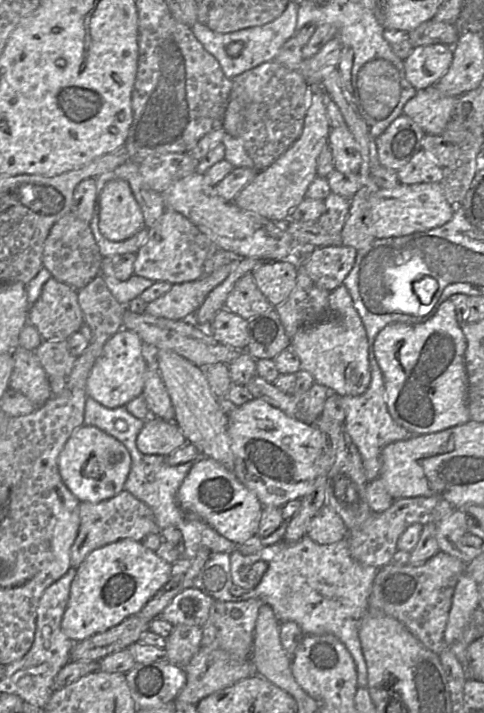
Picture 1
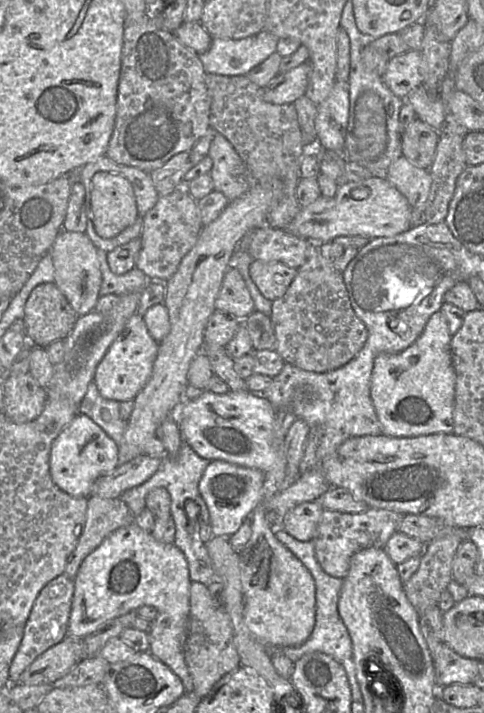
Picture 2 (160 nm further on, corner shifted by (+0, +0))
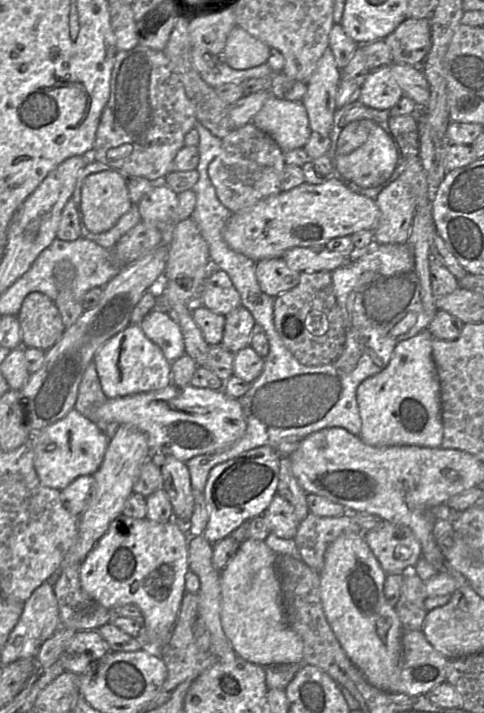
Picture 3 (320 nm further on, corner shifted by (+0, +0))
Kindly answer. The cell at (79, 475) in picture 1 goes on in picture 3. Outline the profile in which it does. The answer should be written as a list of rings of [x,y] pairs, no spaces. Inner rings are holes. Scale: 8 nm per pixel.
[[[76,409],[40,431],[32,431],[31,441],[34,445],[34,467],[40,481],[60,491],[80,476],[93,475],[101,466],[109,444],[109,438],[100,426]]]

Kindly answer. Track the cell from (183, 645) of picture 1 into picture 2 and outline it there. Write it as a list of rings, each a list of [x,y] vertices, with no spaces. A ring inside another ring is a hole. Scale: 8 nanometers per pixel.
[[[136,523],[119,528],[84,559],[74,583],[68,636],[83,639],[114,619],[135,613],[142,606],[152,606],[157,610],[157,617],[150,621],[152,627],[148,633],[150,643],[148,652],[168,666],[181,679],[186,693],[193,691],[193,679],[185,661],[191,580],[186,557],[175,544],[155,540],[151,533],[145,532]]]

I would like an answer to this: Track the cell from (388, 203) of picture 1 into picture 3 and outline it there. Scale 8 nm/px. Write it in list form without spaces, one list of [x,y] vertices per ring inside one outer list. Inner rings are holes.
[[[329,178],[318,185],[305,182],[232,213],[222,234],[231,249],[258,262],[281,258],[290,248],[325,246],[336,237],[350,236],[361,230],[373,231],[379,216],[375,199],[352,191],[337,178]]]

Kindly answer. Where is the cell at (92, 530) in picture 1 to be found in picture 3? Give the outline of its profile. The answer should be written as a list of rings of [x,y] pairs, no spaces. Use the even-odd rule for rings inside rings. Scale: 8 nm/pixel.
[[[80,565],[60,570],[54,591],[61,628],[75,631],[97,630],[110,623],[114,617],[113,611],[102,606],[82,588]]]

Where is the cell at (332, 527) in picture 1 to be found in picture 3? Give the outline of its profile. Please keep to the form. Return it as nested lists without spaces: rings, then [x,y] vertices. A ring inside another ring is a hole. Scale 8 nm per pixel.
[[[278,493],[261,516],[264,517],[270,532],[276,536],[284,539],[295,537],[300,523],[293,506]]]

